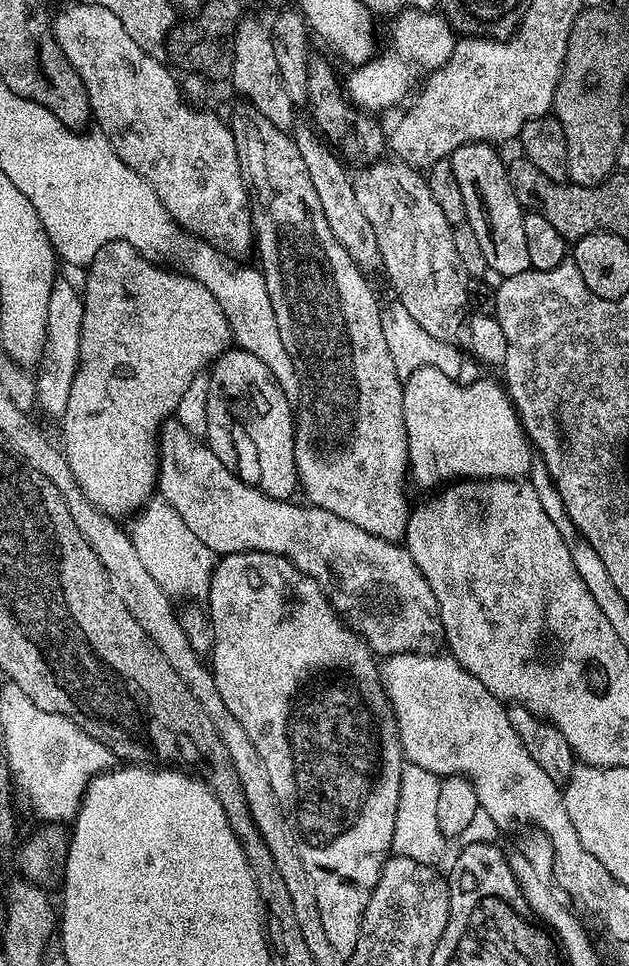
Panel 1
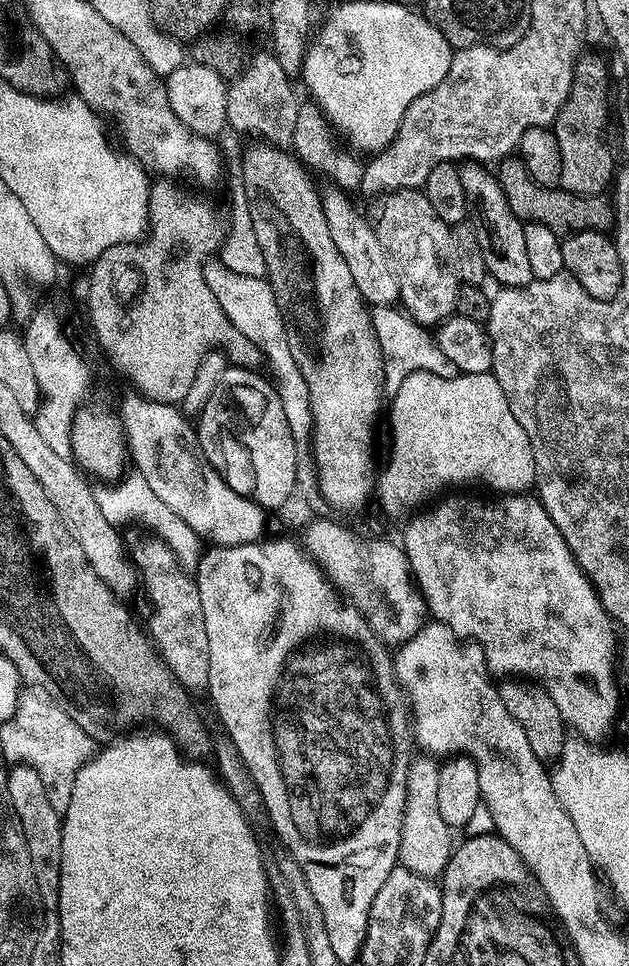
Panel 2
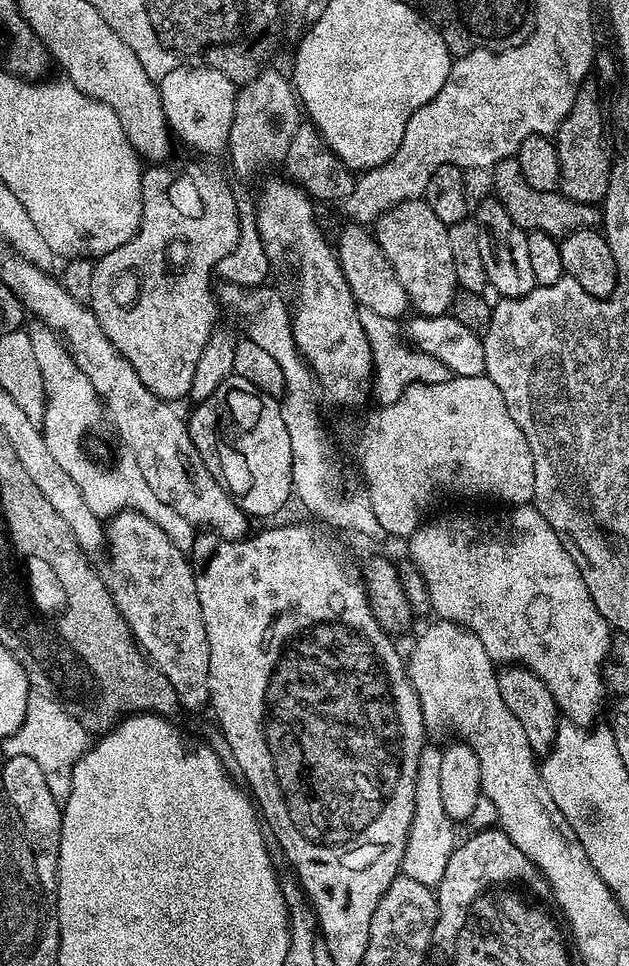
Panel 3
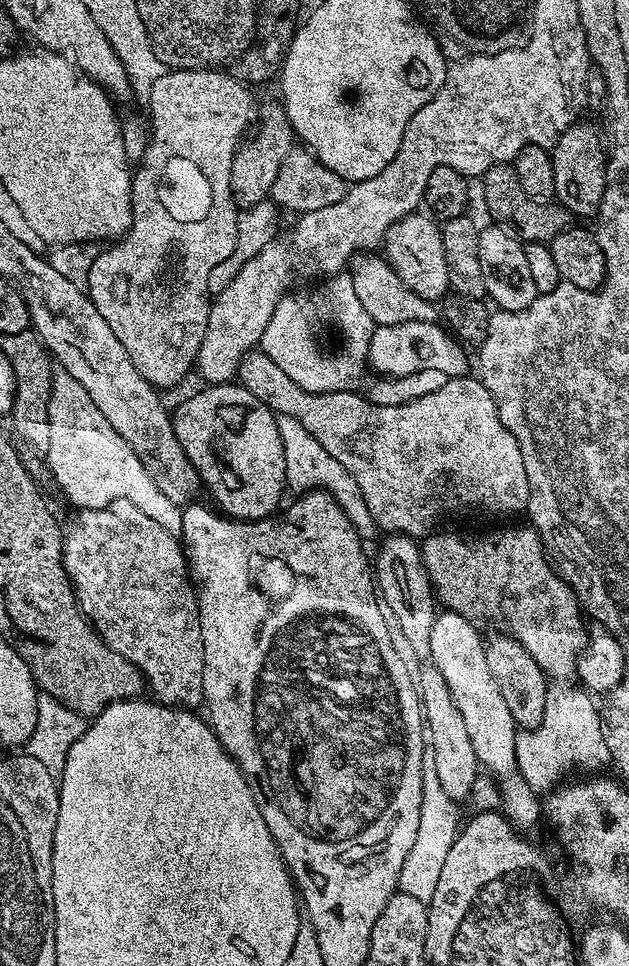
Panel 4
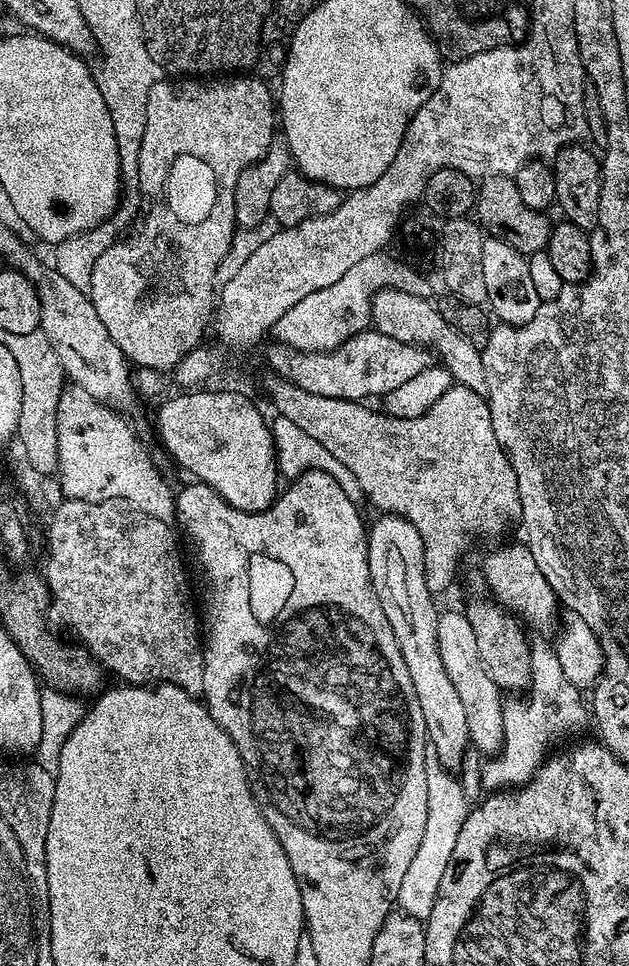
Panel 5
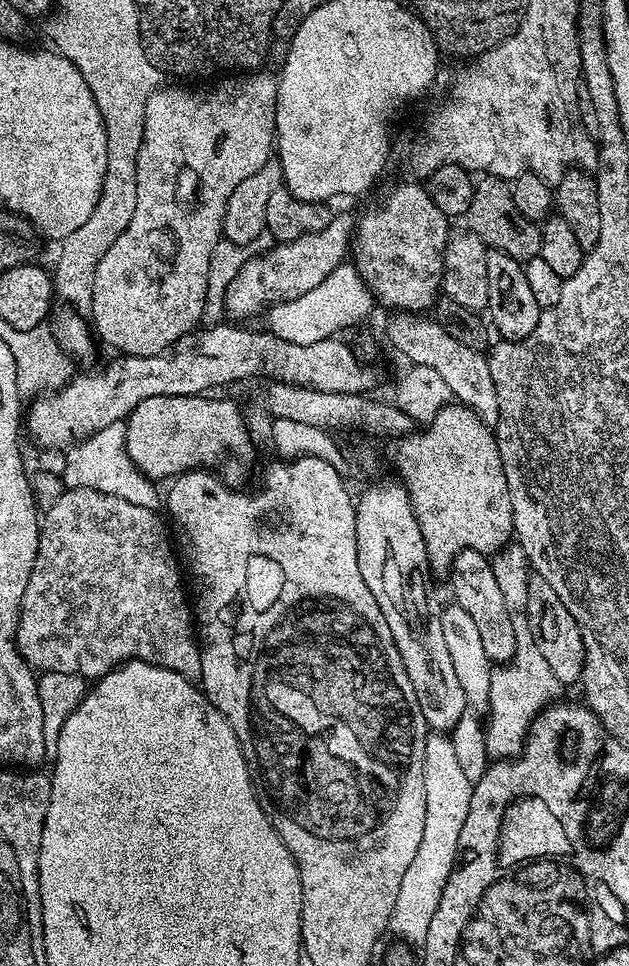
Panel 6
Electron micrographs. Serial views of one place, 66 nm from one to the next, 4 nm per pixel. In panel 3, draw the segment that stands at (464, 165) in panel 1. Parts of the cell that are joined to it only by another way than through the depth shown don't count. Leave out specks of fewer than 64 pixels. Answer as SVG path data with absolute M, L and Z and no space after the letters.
M489 198L489 200L484 200L480 204L480 209L475 209L474 219L476 225L478 226L478 250L482 250L482 266L486 266L486 278L488 279L491 291L496 291L495 294L500 298L507 298L513 300L514 298L522 298L526 294L530 294L530 290L534 290L538 287L536 279L534 278L534 269L530 266L530 246L528 245L528 232L525 229L519 228L515 222L506 214L506 210L500 204L500 201L495 198Z

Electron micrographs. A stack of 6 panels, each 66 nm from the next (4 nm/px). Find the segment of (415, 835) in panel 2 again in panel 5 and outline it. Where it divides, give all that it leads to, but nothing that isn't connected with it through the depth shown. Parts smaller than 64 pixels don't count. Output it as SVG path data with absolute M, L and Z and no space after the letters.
M432 747L426 750L426 830L422 833L422 846L418 846L418 854L410 861L410 870L402 878L402 890L398 890L398 908L407 916L421 922L427 921L430 910L434 910L434 898L438 898L438 886L442 882L442 874L446 866L450 866L450 854L454 854L454 842L458 842L458 833L462 831L462 822L466 822L470 811L470 798L464 792L459 779L449 769L438 762L438 754Z

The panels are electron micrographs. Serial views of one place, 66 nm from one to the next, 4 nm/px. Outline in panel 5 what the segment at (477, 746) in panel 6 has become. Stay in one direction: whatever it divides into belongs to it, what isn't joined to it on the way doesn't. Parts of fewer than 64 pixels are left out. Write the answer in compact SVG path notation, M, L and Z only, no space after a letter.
M544 638L536 639L540 640L533 639L531 641L532 680L528 684L526 695L523 698L504 700L504 709L502 710L504 741L499 752L489 759L492 761L481 772L482 756L475 750L469 750L459 766L458 779L469 798L481 795L480 784L485 788L483 791L488 794L507 786L527 784L535 776L540 765L544 763L550 752L548 747L555 740L560 740L567 732L576 732L584 723L589 723L590 708L585 701L584 704L580 701L581 689L575 688L562 674L562 666L558 666L558 658L553 645L549 641L547 644Z

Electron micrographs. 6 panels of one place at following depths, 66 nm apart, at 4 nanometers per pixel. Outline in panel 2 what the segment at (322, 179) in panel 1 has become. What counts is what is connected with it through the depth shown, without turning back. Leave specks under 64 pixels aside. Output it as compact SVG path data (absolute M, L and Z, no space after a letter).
M328 186L328 189L320 192L322 214L326 214L326 227L330 230L330 238L334 238L334 246L338 246L338 254L342 254L342 259L346 261L346 267L354 277L354 286L358 286L358 294L362 294L364 303L369 306L395 305L399 301L400 291L386 250L382 250L382 242L378 242L373 221L369 217L367 220L348 196L351 195L345 189L335 186Z

